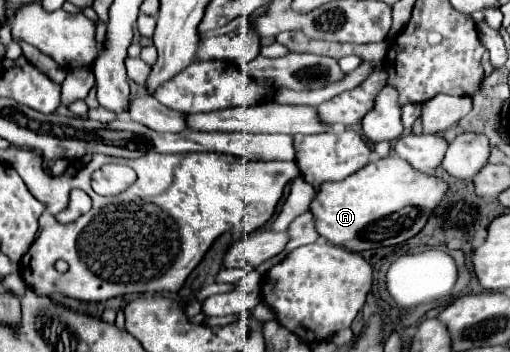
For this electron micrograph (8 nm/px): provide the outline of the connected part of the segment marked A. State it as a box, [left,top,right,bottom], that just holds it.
[271,157,449,251]

